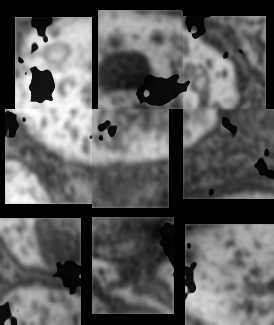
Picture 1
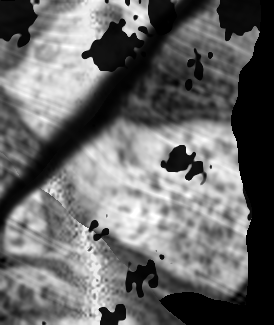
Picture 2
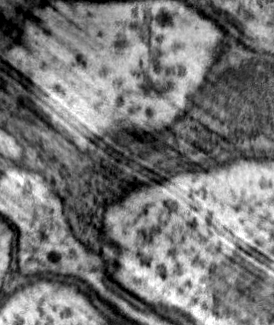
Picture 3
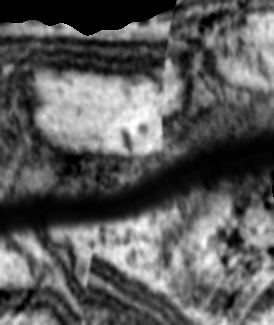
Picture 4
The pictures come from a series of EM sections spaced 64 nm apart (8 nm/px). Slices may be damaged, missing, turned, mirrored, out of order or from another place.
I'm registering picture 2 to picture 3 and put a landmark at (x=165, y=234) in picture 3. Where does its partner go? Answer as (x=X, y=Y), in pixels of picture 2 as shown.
(x=103, y=190)

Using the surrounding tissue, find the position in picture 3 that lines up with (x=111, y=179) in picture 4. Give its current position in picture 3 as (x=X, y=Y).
(x=121, y=119)

